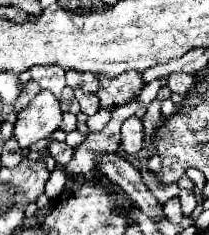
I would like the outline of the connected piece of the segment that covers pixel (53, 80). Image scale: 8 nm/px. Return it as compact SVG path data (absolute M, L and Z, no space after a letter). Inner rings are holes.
M35 66L29 72L43 90L49 90L55 94L55 98L59 98L59 92L65 88L65 70L59 66Z

